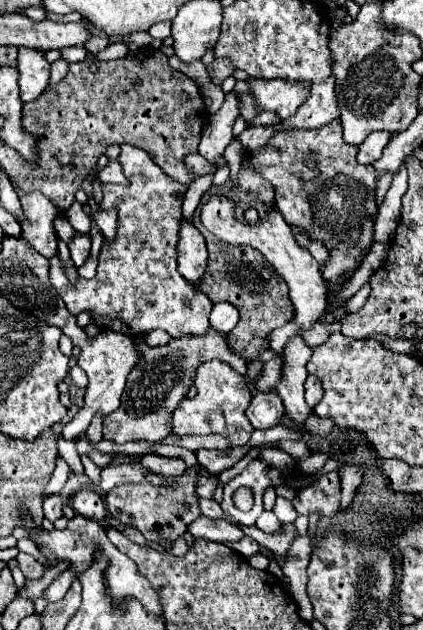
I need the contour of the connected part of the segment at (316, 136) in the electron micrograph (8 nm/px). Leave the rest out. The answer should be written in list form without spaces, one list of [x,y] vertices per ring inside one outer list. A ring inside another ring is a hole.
[[[330,123],[330,127],[322,127],[318,131],[306,131],[306,129],[290,129],[290,131],[280,131],[276,133],[268,145],[252,155],[246,155],[244,163],[252,165],[266,181],[272,183],[274,193],[276,193],[276,207],[284,215],[286,223],[300,227],[310,241],[320,241],[330,253],[330,259],[326,259],[320,267],[320,275],[326,281],[328,287],[328,305],[332,305],[338,297],[334,287],[344,289],[348,283],[348,273],[352,273],[360,261],[362,255],[368,253],[368,249],[374,243],[374,223],[378,215],[378,205],[376,205],[376,171],[372,165],[360,165],[356,157],[354,147],[348,147],[342,139],[342,129],[336,129],[336,123]],[[314,157],[314,169],[316,177],[310,181],[302,179],[302,171],[306,167],[306,159]]]

